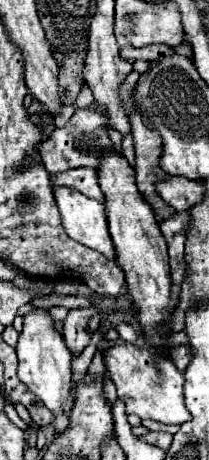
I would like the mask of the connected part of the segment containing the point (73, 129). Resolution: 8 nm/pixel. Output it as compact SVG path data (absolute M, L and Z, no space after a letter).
M95 107L77 109L65 127L55 129L53 135L49 135L45 141L39 143L39 155L41 155L43 167L51 175L67 169L75 169L75 167L97 167L101 159L101 149L111 147L111 139L107 135L107 121L109 121L107 115L103 115Z

